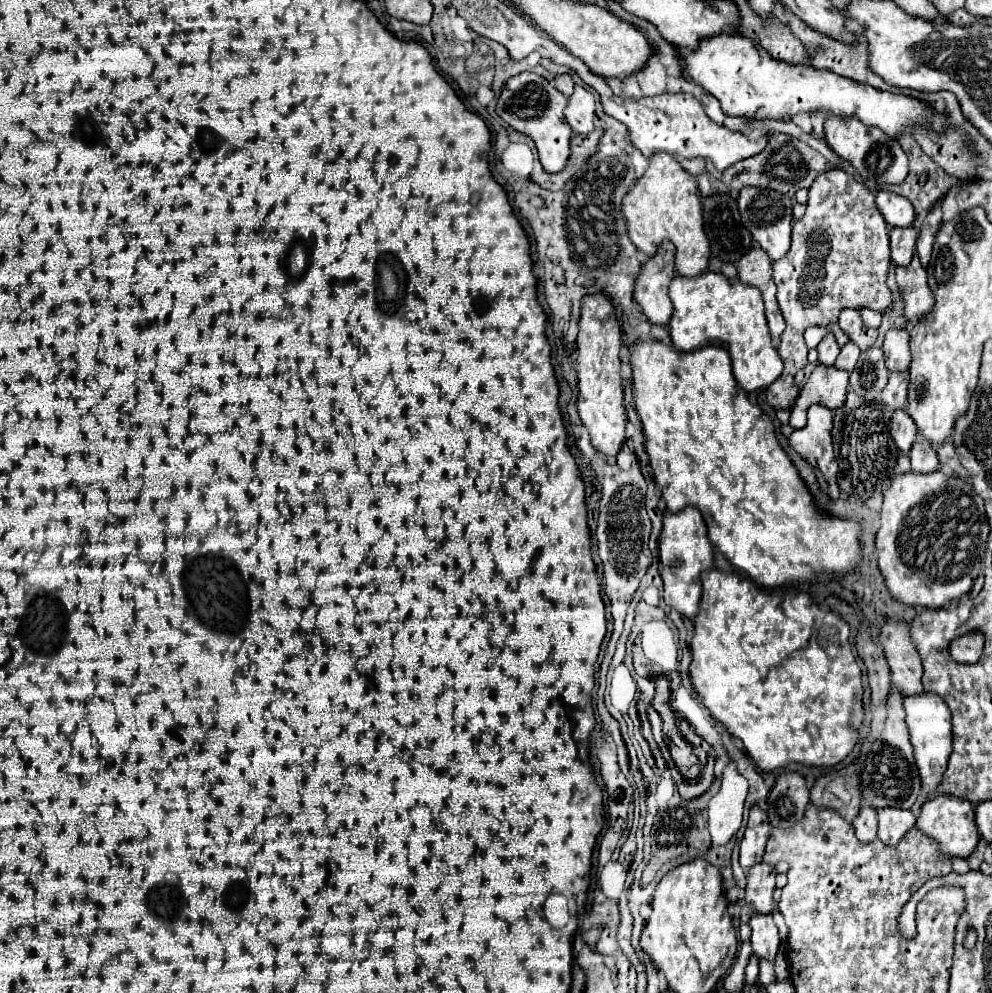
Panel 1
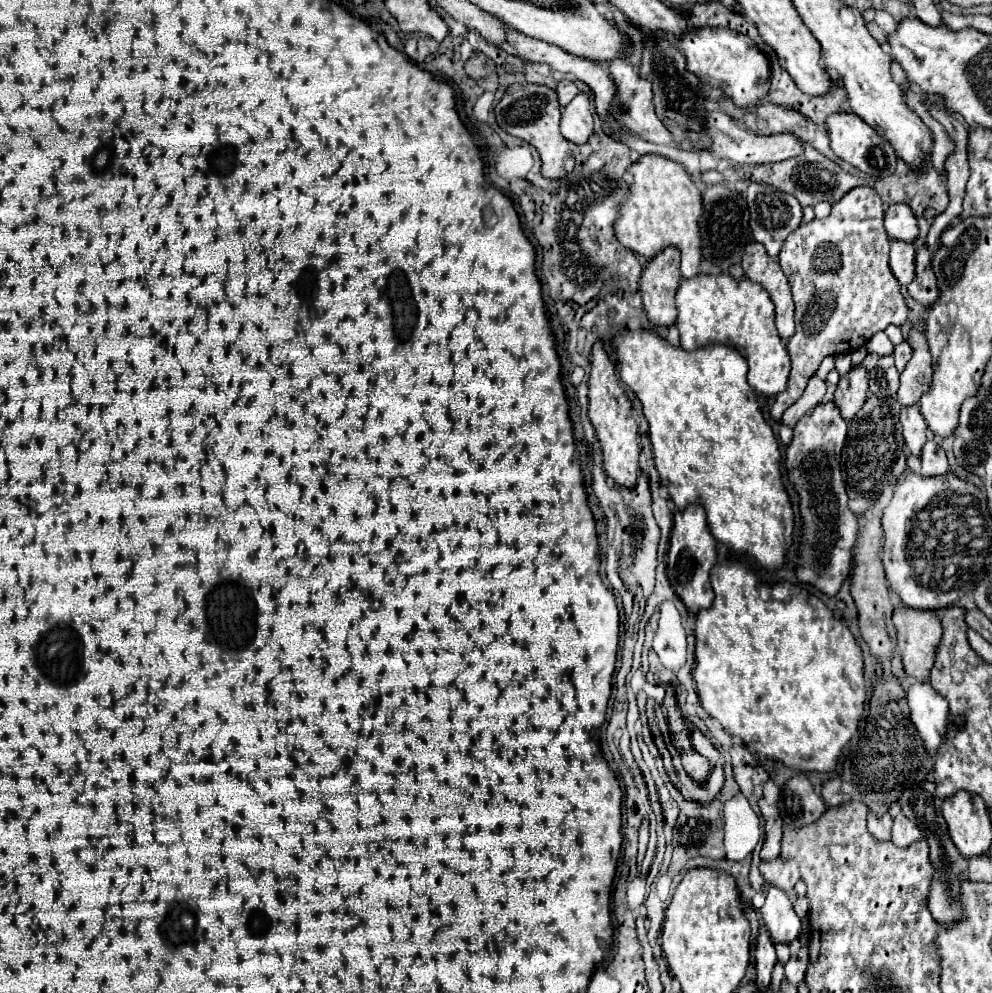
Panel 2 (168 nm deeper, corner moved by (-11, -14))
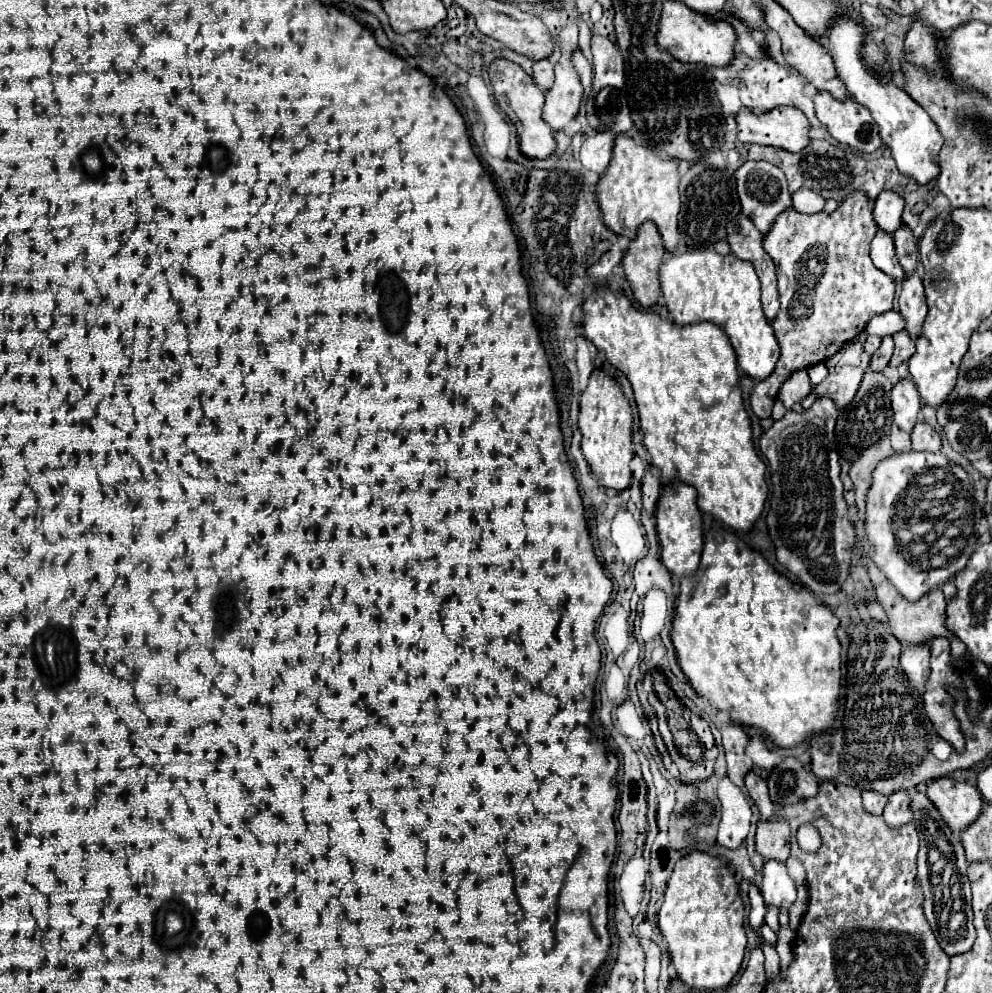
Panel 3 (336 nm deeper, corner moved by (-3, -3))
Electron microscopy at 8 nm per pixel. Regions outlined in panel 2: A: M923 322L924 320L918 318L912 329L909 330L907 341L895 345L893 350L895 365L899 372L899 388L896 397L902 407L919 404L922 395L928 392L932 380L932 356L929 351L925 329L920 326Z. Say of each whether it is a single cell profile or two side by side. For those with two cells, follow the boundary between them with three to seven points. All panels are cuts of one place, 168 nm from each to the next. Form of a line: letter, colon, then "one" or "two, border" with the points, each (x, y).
A: two, border (907, 340), (912, 352), (901, 373)

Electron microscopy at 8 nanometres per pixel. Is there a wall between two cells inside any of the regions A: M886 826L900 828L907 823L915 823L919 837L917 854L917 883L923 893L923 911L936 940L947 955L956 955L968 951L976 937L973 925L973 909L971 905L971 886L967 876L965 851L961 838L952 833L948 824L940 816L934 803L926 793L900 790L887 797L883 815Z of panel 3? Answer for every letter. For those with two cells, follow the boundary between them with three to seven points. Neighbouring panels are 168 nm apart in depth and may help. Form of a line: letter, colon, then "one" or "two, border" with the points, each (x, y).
A: two, border (909, 793), (908, 807), (913, 821)

